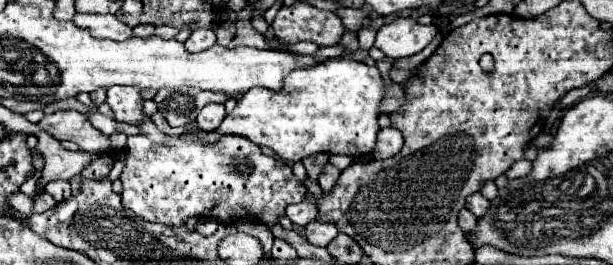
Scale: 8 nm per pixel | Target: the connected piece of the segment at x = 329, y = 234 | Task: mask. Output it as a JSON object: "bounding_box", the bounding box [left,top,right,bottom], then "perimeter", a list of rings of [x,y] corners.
{"bounding_box":[305,222,337,246],"perimeter":[[[309,222],[305,226],[305,238],[313,246],[327,246],[337,236],[337,228],[333,224],[323,222]]]}

